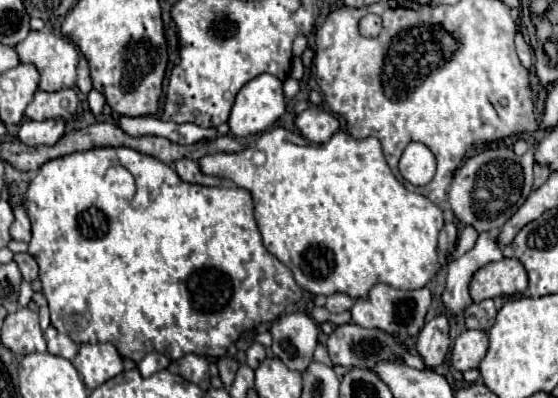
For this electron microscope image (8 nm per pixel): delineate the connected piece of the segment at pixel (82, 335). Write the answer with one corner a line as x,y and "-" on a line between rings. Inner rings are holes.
91,148
85,152
75,152
63,158
49,160
39,168
39,174
29,182
25,200
27,200
31,230
33,230
33,238
29,242
29,254
39,264
39,280
43,282
43,294
49,302
51,324
59,332
69,334
77,344
111,342
117,346
123,358
131,358
135,362
141,362
141,358
149,352
165,354
171,360
179,360
189,352
219,358
219,356
225,356
227,346
235,342
241,336
241,332
251,330
255,324
271,322
271,318
281,316
287,310
287,306
297,304
303,296
303,290
293,280
291,270
285,264
281,264
277,258
273,258
273,254
269,254
269,250
263,246
257,222
253,218
253,200
245,188
217,188
217,186
187,184
177,176
177,172
171,166
163,164
153,156
141,154
133,148

